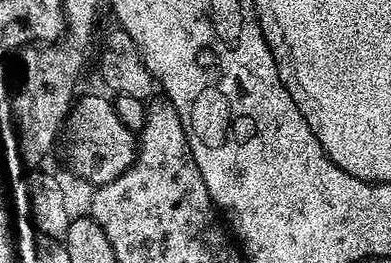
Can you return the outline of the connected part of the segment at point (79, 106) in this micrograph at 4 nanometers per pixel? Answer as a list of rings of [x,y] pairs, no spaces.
[[[87,93],[81,97],[72,104],[65,122],[67,161],[72,171],[84,177],[91,187],[113,183],[113,179],[120,177],[135,162],[136,134],[121,121],[110,96]]]

